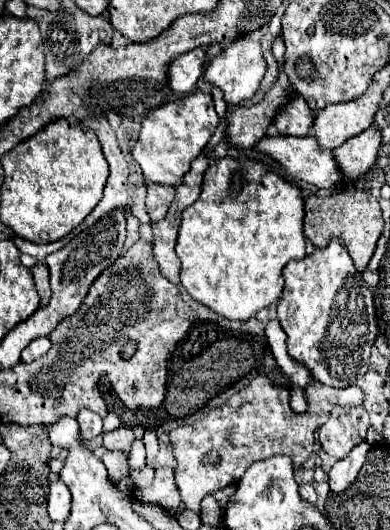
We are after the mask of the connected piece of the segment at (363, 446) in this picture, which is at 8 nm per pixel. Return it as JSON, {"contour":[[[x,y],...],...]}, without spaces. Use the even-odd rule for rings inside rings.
{"contour":[[[361,442],[360,444],[354,447],[354,450],[338,460],[330,472],[328,472],[328,486],[330,486],[330,492],[338,494],[338,492],[344,492],[358,476],[362,464],[366,462],[366,454],[370,450],[370,445],[367,442]]]}

